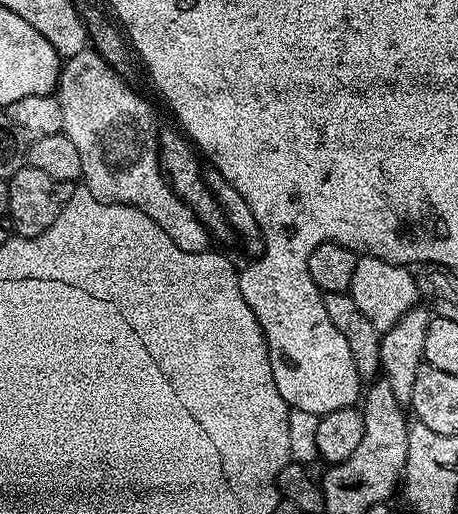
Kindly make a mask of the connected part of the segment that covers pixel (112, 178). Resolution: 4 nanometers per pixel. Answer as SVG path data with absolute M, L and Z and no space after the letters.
M91 47L82 49L62 62L57 86L62 133L77 146L81 155L82 184L98 201L107 201L110 205L132 205L145 211L145 215L149 215L149 219L153 219L153 223L157 223L157 227L161 227L161 231L165 231L165 235L169 235L169 239L173 239L181 251L206 253L209 249L207 229L193 210L171 190L170 181L163 176L163 166L159 164L160 126L155 125L155 113L137 90L127 86L127 79Z

